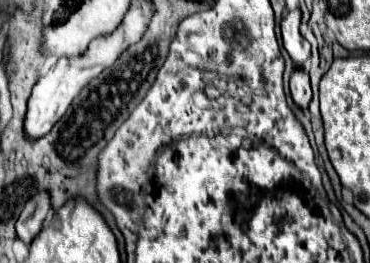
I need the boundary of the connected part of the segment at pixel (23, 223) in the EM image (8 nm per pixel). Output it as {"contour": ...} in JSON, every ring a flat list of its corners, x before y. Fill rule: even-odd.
{"contour":[[38,193,26,203,20,219,16,221,16,233,24,245,30,245,36,233,42,231,42,223,48,217,48,213,50,213,50,201,46,193]]}

